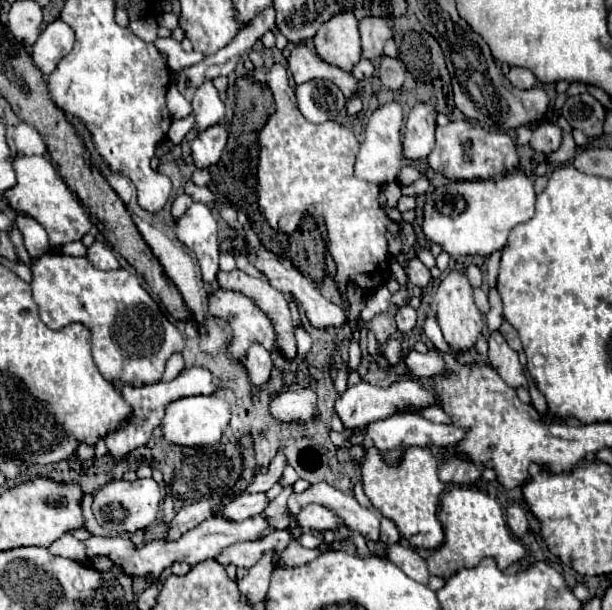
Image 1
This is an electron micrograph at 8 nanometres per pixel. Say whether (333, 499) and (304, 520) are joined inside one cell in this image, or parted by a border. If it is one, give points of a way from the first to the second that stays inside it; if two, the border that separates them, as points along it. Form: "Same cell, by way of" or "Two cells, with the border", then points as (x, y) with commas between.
Two cells, with the border (294, 515), (298, 514), (301, 508), (317, 503), (332, 510), (340, 518), (342, 526)

